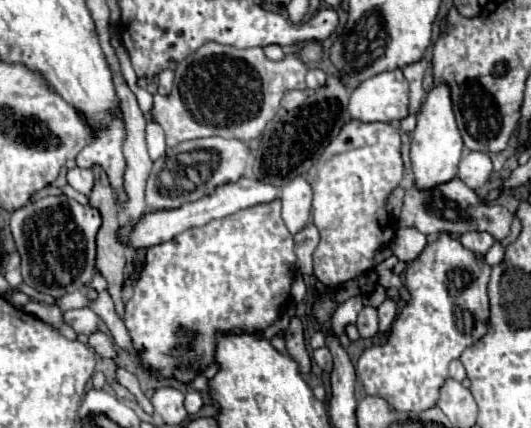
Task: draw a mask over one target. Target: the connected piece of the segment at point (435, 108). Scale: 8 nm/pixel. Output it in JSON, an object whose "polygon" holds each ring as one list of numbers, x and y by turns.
{"polygon":[[440,82,434,84,432,90,426,94,424,102,420,104,418,112,418,122,414,132,410,134,412,138,412,172,416,178,416,186,422,190,428,190,430,186,438,186,442,182,448,182,458,174,458,162,462,156,462,136,458,132,454,112,452,112,452,100,450,100,450,88,448,84]]}

